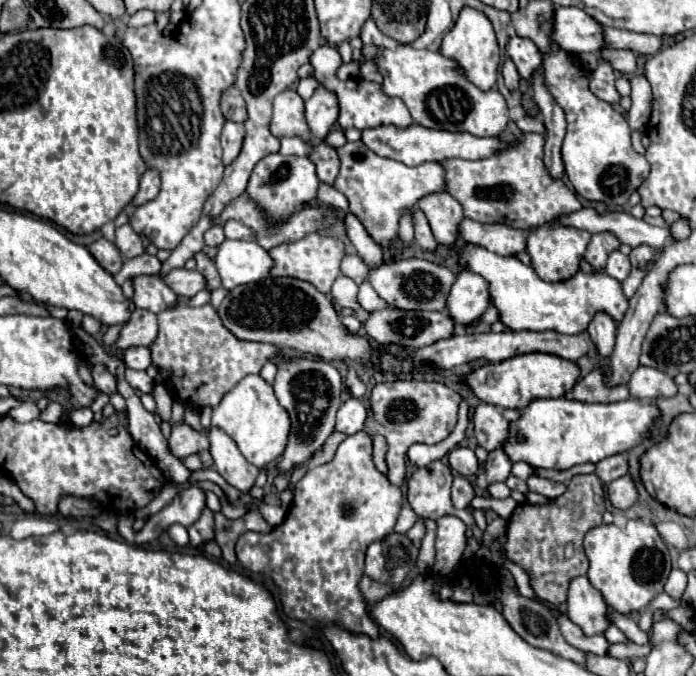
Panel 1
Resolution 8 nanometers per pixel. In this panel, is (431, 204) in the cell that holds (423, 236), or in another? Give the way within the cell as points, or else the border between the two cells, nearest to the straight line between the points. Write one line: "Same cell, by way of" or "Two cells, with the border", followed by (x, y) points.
Two cells, with the border (417, 206), (426, 215), (426, 219), (428, 219), (428, 223), (430, 223), (432, 228), (434, 239), (436, 239), (438, 244)

